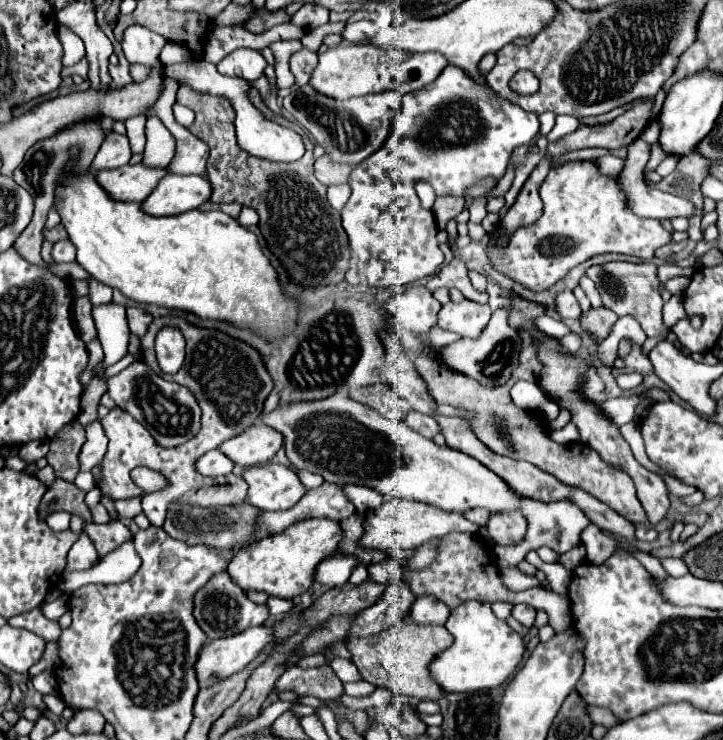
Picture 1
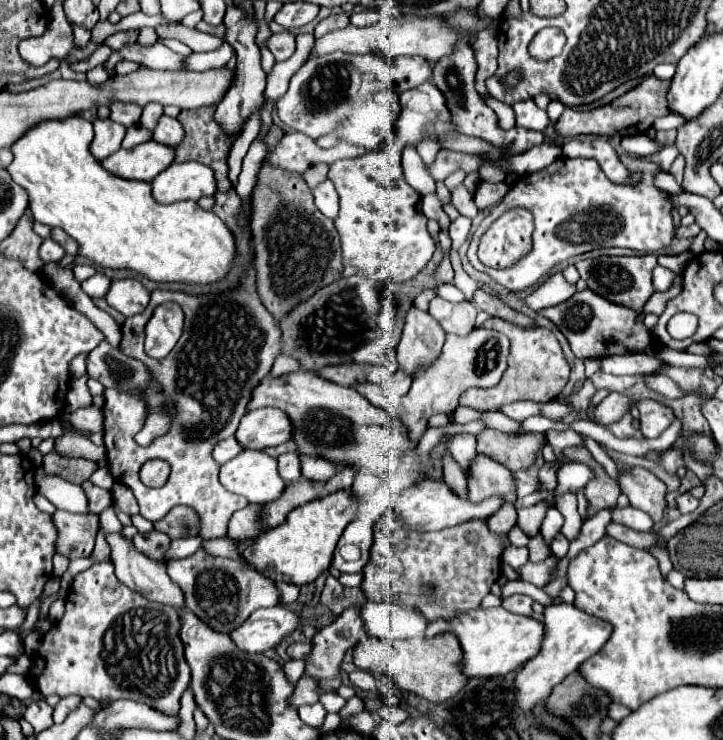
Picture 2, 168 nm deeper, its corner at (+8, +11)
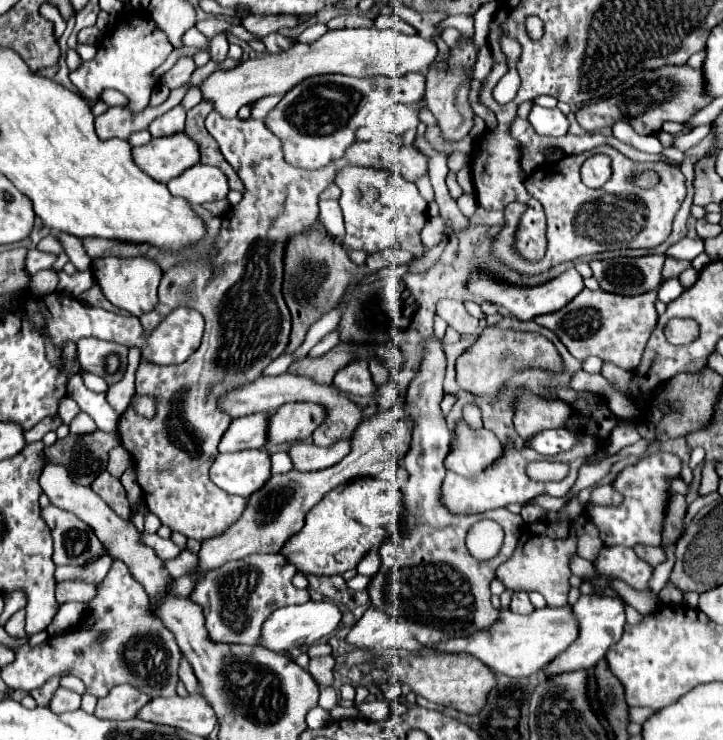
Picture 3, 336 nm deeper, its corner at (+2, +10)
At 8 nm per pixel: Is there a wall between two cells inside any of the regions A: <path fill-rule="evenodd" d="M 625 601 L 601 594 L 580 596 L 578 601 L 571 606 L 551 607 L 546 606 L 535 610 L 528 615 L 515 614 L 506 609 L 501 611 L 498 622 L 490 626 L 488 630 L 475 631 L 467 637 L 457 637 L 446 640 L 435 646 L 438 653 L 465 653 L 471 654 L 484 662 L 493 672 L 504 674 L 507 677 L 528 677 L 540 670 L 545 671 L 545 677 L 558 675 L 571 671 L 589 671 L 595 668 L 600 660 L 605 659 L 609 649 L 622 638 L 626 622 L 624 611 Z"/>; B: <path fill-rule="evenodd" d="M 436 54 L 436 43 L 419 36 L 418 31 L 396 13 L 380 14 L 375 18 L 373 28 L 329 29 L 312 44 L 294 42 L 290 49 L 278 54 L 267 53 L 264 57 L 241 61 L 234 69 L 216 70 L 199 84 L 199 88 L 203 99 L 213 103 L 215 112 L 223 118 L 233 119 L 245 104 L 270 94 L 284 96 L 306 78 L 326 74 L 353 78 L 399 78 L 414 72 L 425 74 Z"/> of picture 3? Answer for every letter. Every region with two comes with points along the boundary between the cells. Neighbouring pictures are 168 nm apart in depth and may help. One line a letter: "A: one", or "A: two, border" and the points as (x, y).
A: two, border (572, 606), (571, 609), (578, 622), (578, 635), (544, 669)
B: two, border (374, 27), (393, 28), (403, 33), (417, 34)

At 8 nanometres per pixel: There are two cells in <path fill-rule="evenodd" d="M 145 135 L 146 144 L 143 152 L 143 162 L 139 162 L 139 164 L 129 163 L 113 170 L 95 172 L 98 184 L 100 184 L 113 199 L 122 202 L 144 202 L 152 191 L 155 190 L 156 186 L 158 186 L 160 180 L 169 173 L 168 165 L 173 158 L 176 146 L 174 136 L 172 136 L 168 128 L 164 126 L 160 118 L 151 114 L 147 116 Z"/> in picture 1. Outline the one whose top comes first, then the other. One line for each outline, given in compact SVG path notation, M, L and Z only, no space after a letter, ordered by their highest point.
M148 114L143 163L152 168L168 169L175 153L175 139L156 115Z
M126 164L113 170L95 172L98 184L113 199L122 202L141 203L155 190L160 180L169 173L168 169L152 168L139 164Z

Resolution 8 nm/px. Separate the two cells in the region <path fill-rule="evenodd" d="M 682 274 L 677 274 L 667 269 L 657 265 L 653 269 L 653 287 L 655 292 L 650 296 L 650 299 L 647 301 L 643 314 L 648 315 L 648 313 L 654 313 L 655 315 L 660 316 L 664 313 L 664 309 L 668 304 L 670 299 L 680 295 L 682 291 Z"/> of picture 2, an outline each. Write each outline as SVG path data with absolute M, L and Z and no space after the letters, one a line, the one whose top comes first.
M657 265L655 269L653 269L653 287L655 291L668 291L670 289L672 283L676 279L677 273L671 271L671 269L667 269Z
M677 274L674 283L672 283L670 289L668 291L654 292L653 295L650 296L650 299L647 301L643 314L648 315L648 313L654 313L655 315L660 316L664 313L664 309L668 304L670 299L676 297L676 295L680 295L680 291L682 291L682 283L684 280L682 279L682 274Z

